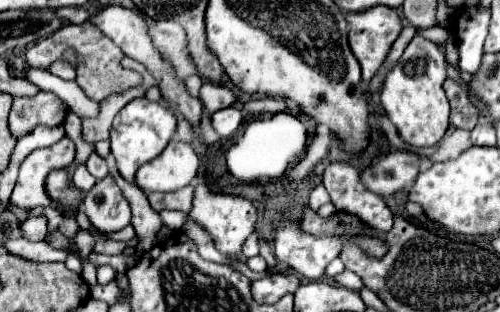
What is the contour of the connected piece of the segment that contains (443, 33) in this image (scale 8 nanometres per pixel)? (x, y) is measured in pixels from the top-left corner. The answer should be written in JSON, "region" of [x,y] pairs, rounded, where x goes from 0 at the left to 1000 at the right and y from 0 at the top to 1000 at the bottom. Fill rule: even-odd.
{"region":[[[828,83],[828,96],[832,96],[832,109],[844,109],[848,122],[868,128],[868,135],[880,141],[884,154],[892,154],[892,141],[896,141],[896,128],[900,128],[900,103],[896,103],[892,90],[880,90],[880,83],[868,83],[868,90],[832,90],[832,83]]]}

